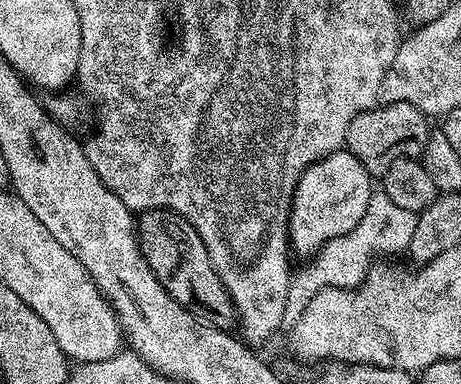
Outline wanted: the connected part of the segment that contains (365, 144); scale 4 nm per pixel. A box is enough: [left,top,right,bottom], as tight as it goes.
[345,103,429,175]

